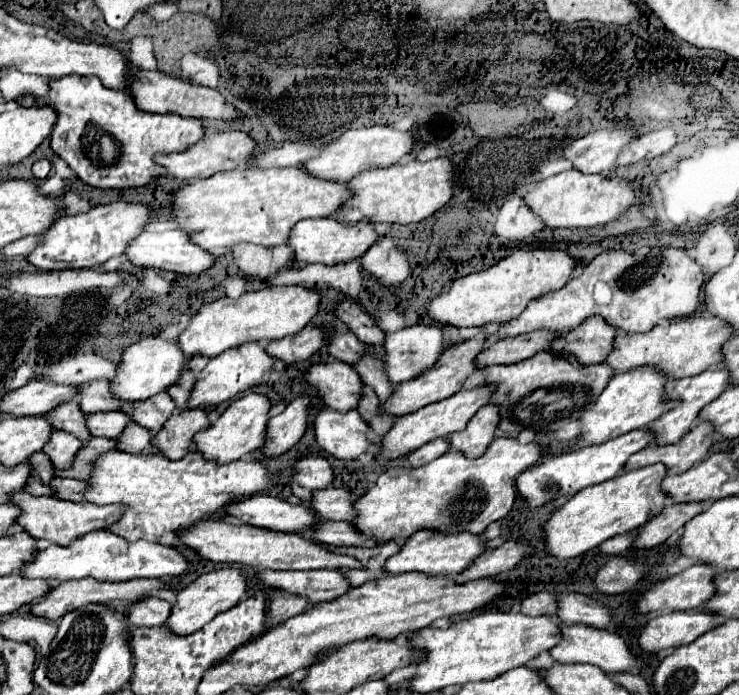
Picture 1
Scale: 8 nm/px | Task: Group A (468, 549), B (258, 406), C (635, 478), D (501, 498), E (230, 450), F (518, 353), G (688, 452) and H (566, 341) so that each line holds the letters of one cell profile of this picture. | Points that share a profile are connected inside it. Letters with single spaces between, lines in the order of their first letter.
A
B E
C
D
F
G
H

